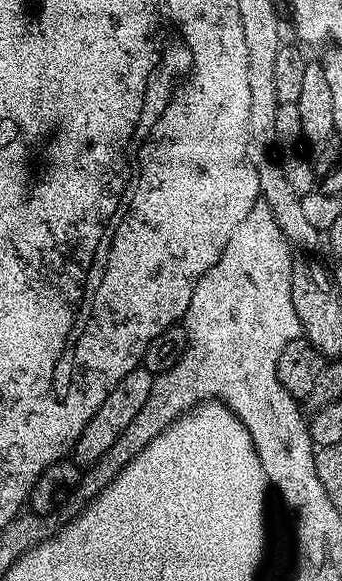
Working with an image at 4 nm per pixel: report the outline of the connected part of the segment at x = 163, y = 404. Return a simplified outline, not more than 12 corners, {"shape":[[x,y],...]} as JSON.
{"shape":[[255,203],[200,277],[189,344],[93,469],[95,498],[218,401],[260,459],[310,439],[277,377],[293,248]]}

